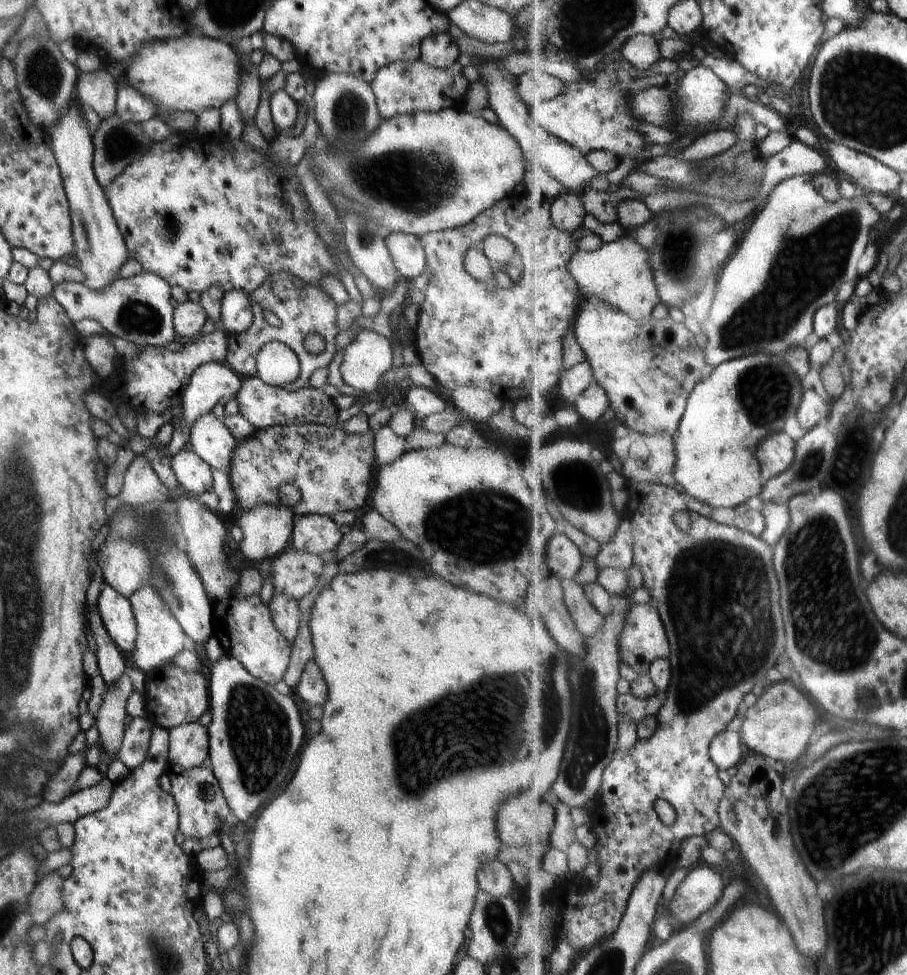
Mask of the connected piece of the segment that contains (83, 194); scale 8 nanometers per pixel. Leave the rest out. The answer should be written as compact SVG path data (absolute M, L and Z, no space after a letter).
M68 106L62 112L56 126L50 130L50 143L70 205L74 243L71 260L78 260L77 267L84 274L84 284L90 290L100 292L116 278L120 267L129 259L129 252L106 200L105 191L100 188L92 170L92 152L94 152L92 133L93 128L85 116L78 112L78 108Z

